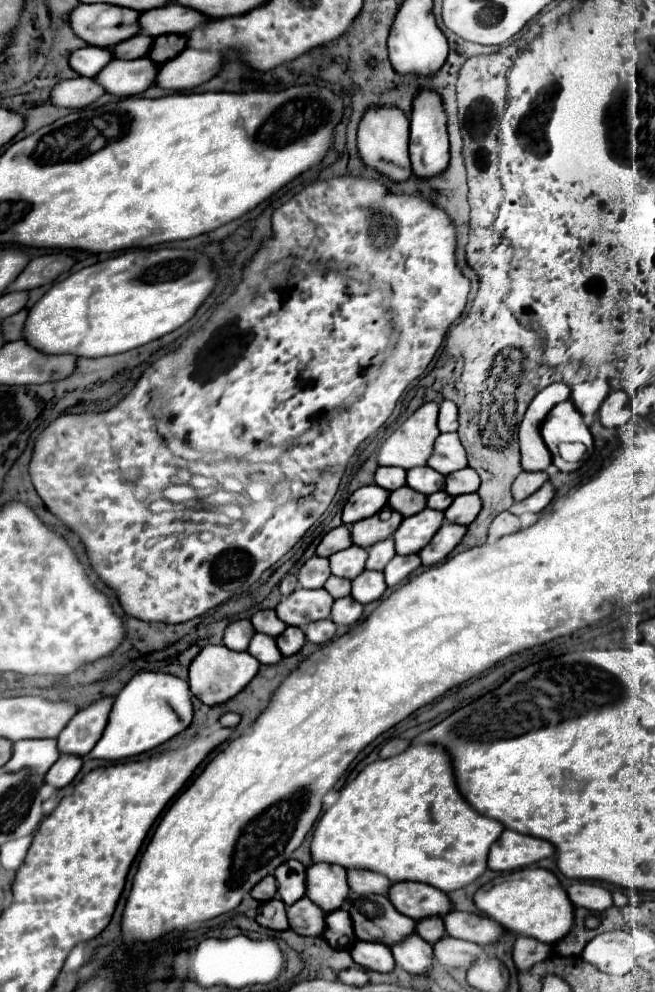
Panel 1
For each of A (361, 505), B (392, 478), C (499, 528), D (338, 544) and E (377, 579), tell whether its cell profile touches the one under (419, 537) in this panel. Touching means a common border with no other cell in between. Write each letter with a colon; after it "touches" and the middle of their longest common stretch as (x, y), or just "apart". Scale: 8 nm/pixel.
A: apart
B: apart
C: apart
D: apart
E: apart

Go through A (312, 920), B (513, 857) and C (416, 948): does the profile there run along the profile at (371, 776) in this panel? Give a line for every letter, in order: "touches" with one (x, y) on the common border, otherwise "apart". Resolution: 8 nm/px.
A: apart
B: touches (491, 846)
C: apart

